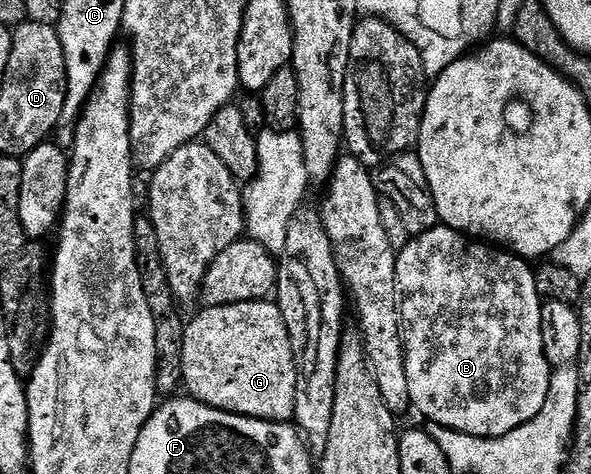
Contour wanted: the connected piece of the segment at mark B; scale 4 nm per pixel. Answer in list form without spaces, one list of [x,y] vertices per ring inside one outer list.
[[[438,224],[434,229],[412,236],[404,250],[395,258],[395,288],[399,303],[401,332],[403,334],[403,354],[405,355],[405,373],[408,375],[409,395],[414,412],[417,411],[432,425],[440,425],[458,433],[468,433],[474,437],[500,437],[525,423],[529,423],[545,407],[545,399],[549,395],[549,383],[553,366],[547,361],[543,336],[541,335],[541,315],[544,302],[541,300],[535,282],[535,269],[524,258],[514,253],[472,239],[445,224]]]

